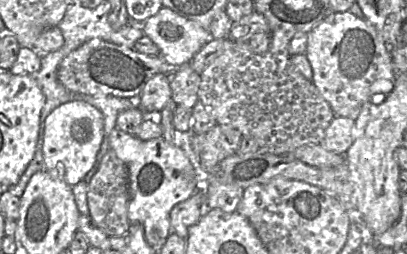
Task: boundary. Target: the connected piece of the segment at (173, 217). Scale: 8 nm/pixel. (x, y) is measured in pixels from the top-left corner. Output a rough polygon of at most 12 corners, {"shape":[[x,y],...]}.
{"shape":[[196,191],[170,212],[171,232],[188,238],[189,227],[211,210]]}

